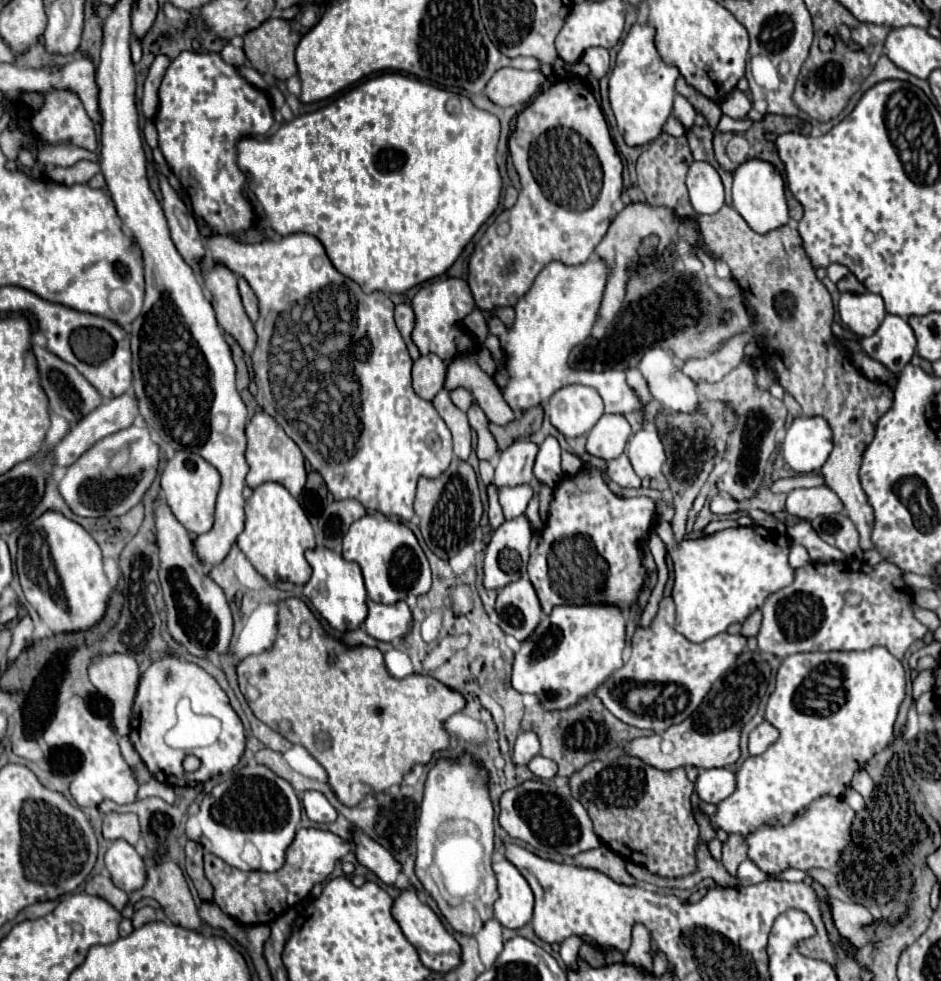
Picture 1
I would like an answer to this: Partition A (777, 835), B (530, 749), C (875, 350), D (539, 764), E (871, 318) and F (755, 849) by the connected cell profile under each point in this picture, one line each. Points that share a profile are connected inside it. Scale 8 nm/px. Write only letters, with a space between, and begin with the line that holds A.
A F
B
C
D
E

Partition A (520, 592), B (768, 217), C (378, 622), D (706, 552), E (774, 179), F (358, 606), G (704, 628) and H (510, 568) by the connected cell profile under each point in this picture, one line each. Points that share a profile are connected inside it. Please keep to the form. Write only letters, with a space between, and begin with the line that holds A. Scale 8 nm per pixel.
A
B E
C
D G
F
H

